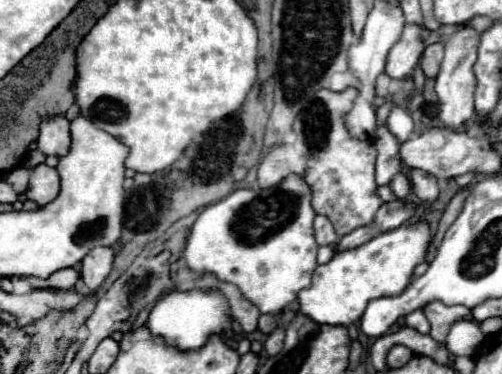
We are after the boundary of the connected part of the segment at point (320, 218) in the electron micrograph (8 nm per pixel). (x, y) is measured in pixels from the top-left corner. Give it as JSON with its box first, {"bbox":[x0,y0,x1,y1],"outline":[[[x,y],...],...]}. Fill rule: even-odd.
{"bbox":[314,215,338,245],"outline":[[[316,215],[314,231],[316,231],[316,243],[318,245],[330,245],[330,243],[338,241],[338,235],[336,235],[330,219],[324,215]]]}

